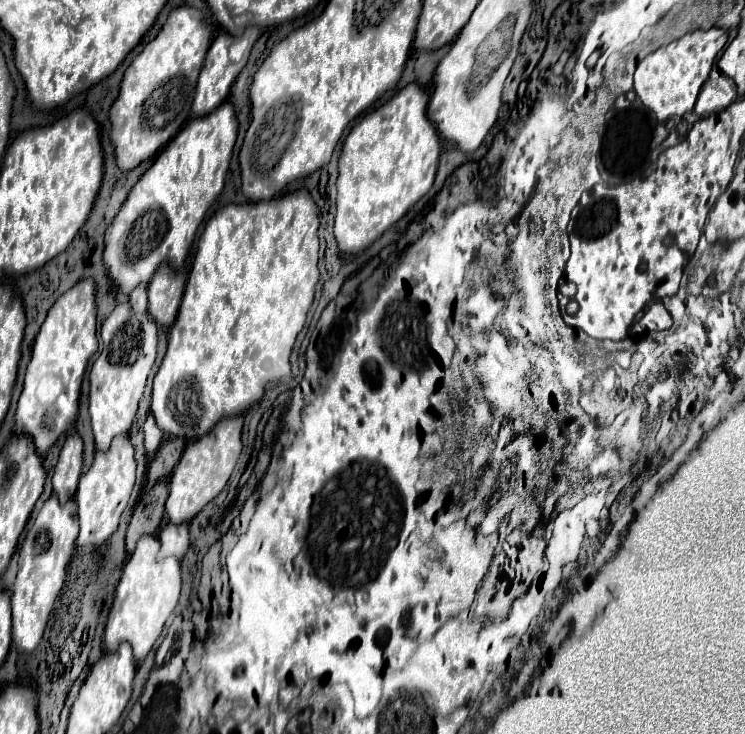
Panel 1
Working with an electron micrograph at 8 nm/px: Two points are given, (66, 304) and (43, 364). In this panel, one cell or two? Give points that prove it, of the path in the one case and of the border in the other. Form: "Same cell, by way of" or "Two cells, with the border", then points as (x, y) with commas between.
Same cell, by way of (65, 337)

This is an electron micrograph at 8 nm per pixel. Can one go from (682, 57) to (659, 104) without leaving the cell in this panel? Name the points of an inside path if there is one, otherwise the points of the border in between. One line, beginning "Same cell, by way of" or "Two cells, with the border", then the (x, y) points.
Same cell, by way of (658, 96)

